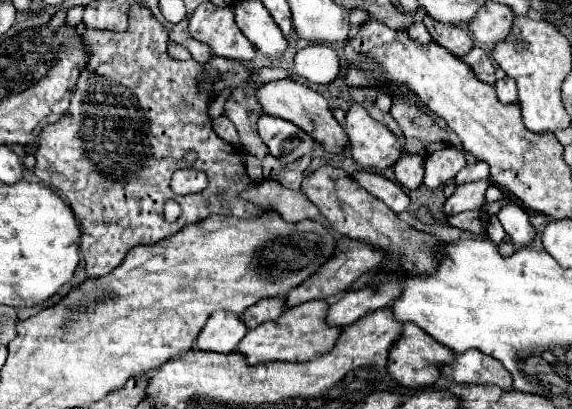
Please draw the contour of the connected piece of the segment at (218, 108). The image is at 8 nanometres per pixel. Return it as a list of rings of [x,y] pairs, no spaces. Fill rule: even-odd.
[[[225,89],[225,91],[222,94],[220,94],[217,98],[215,98],[211,102],[208,114],[212,120],[221,116],[225,100],[227,100],[227,98],[229,98],[230,95],[231,95],[231,90]]]

